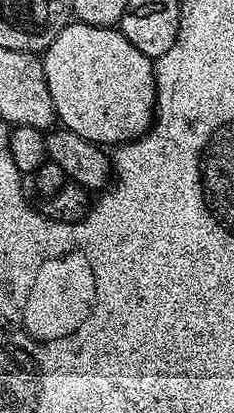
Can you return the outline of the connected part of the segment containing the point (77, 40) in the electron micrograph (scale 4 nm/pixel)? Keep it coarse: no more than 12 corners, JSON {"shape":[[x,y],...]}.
{"shape":[[111,26],[43,52],[56,121],[102,148],[149,131],[157,75]]}

